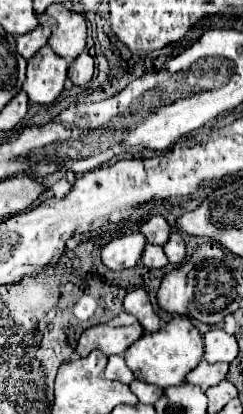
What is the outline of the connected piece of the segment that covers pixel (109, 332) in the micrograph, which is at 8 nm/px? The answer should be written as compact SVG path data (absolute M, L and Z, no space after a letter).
M134 322L132 326L122 326L114 328L108 324L92 326L82 332L76 344L76 352L80 356L88 356L92 350L100 350L104 356L114 356L114 354L124 354L126 348L132 346L134 340L142 336L142 326Z

